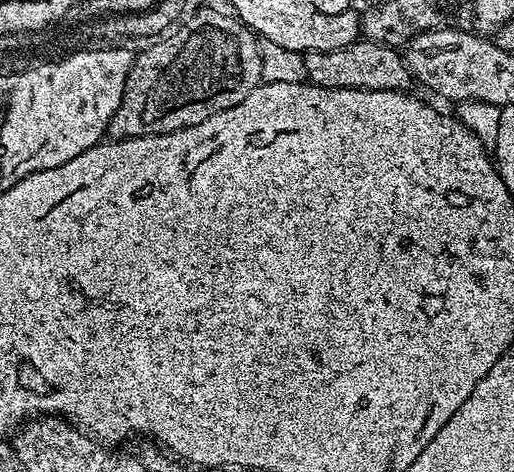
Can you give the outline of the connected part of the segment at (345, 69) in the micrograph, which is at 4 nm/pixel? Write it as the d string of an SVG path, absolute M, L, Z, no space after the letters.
M360 41L345 49L333 49L329 53L308 51L302 56L306 78L317 87L333 89L357 89L358 91L407 91L413 83L406 58L396 48L386 43Z

